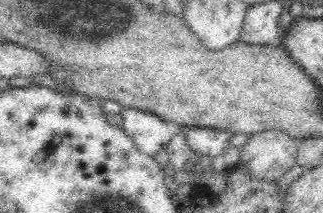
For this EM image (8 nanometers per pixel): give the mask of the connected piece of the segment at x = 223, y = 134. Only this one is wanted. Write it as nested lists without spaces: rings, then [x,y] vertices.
[[[180,127],[185,136],[189,149],[199,156],[223,155],[230,145],[228,141],[232,134],[224,129],[210,129],[202,127]]]

